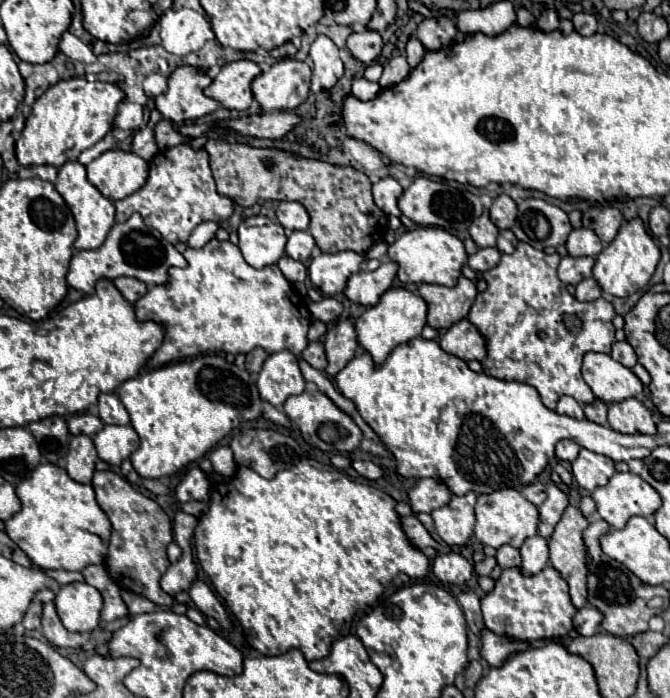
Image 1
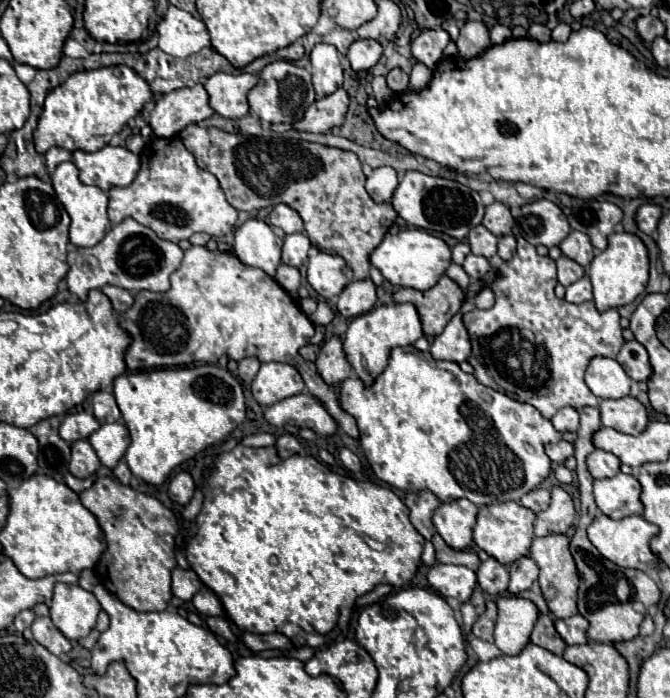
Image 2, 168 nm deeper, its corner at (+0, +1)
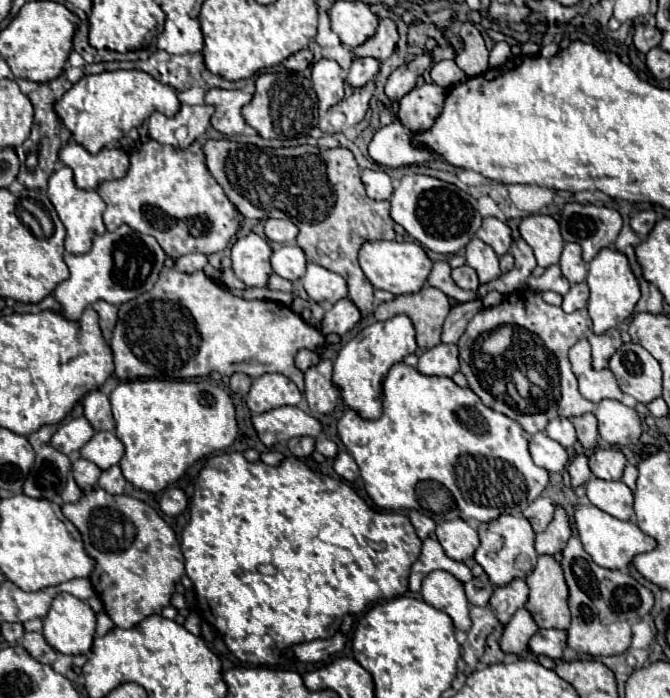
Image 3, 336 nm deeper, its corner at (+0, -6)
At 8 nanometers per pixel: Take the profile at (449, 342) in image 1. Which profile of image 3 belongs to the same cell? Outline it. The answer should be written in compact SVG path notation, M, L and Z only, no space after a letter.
M438 344L422 352L416 366L424 376L454 376L458 368L458 348L454 344Z

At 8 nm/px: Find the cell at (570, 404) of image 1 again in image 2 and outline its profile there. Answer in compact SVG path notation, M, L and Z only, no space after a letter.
M574 407L558 409L556 415L552 417L552 425L556 425L556 429L560 429L560 431L578 431L578 427L580 427L578 411Z

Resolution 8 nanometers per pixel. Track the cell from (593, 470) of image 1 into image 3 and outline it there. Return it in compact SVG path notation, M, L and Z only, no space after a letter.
M596 448L590 454L592 474L602 480L620 480L626 462L626 456L618 448Z

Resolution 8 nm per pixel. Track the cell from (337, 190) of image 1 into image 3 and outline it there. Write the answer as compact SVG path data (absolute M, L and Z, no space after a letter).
M204 140L202 144L206 166L214 180L224 188L228 200L240 210L244 218L290 218L298 232L298 246L308 260L340 274L348 282L348 298L360 310L362 318L374 312L374 288L368 284L364 272L358 264L358 250L364 240L394 240L394 220L390 218L390 202L378 202L366 196L364 184L360 180L360 168L356 158L346 148L258 148L252 144L240 144L232 140Z

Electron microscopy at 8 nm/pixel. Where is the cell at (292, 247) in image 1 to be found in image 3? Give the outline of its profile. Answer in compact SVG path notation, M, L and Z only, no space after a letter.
M282 246L282 248L276 250L276 252L272 254L272 258L270 258L272 270L274 270L278 276L282 276L282 278L286 278L286 280L290 280L290 282L294 282L294 280L298 280L298 278L304 276L304 272L306 272L306 262L308 262L308 260L306 260L304 252L300 252L298 246Z

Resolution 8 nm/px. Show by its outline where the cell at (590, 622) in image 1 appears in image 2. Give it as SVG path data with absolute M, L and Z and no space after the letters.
M576 613L568 619L558 619L554 621L556 625L556 631L560 633L560 637L568 643L568 645L582 645L582 643L588 643L588 637L586 637L586 631L588 631L588 621Z

